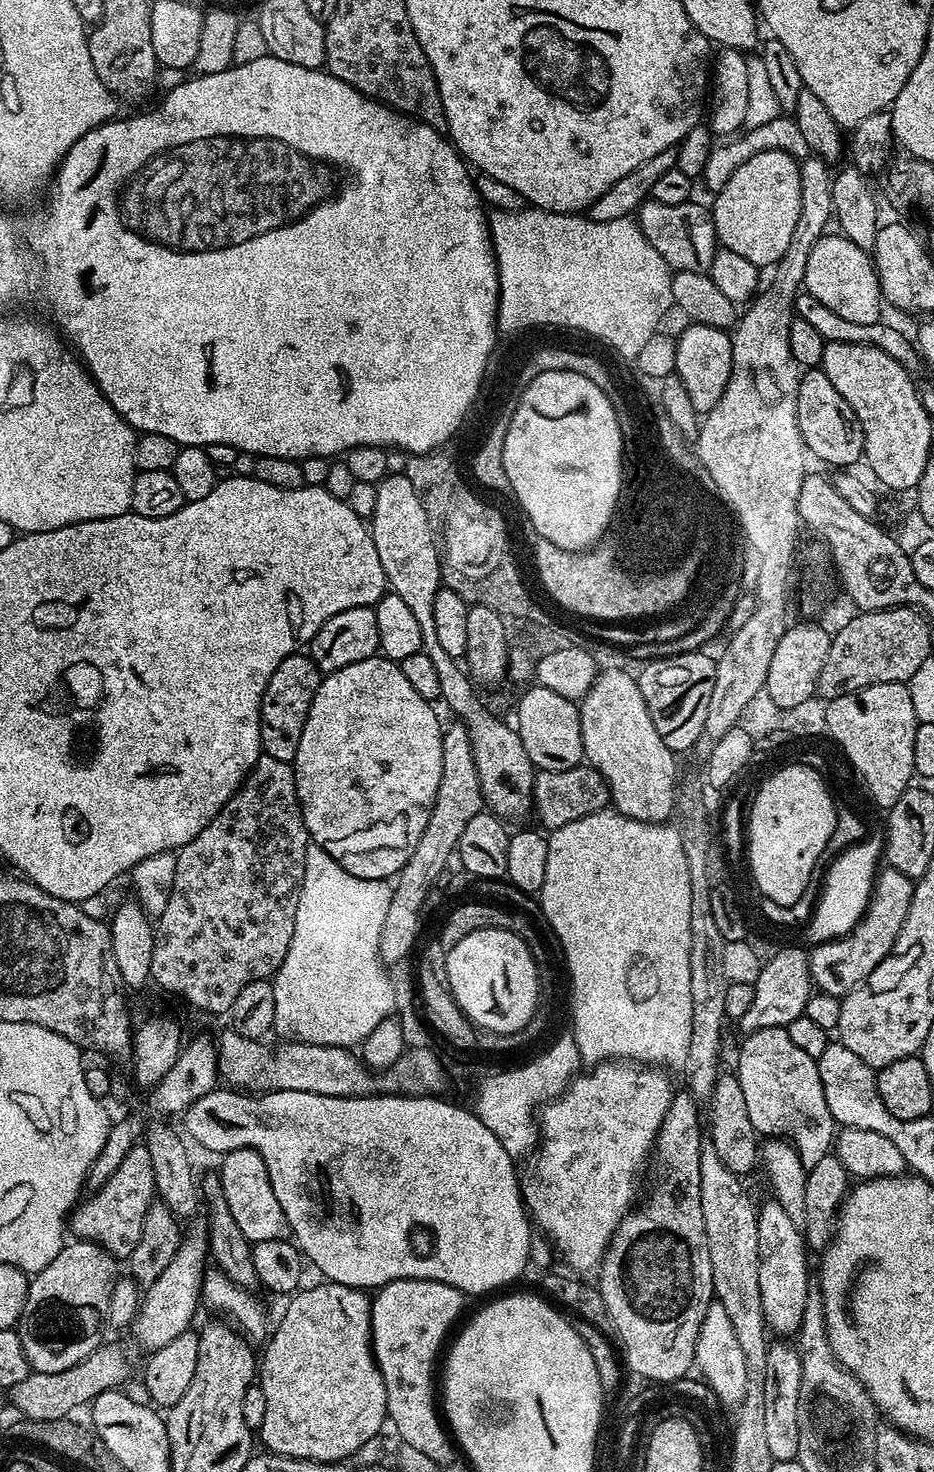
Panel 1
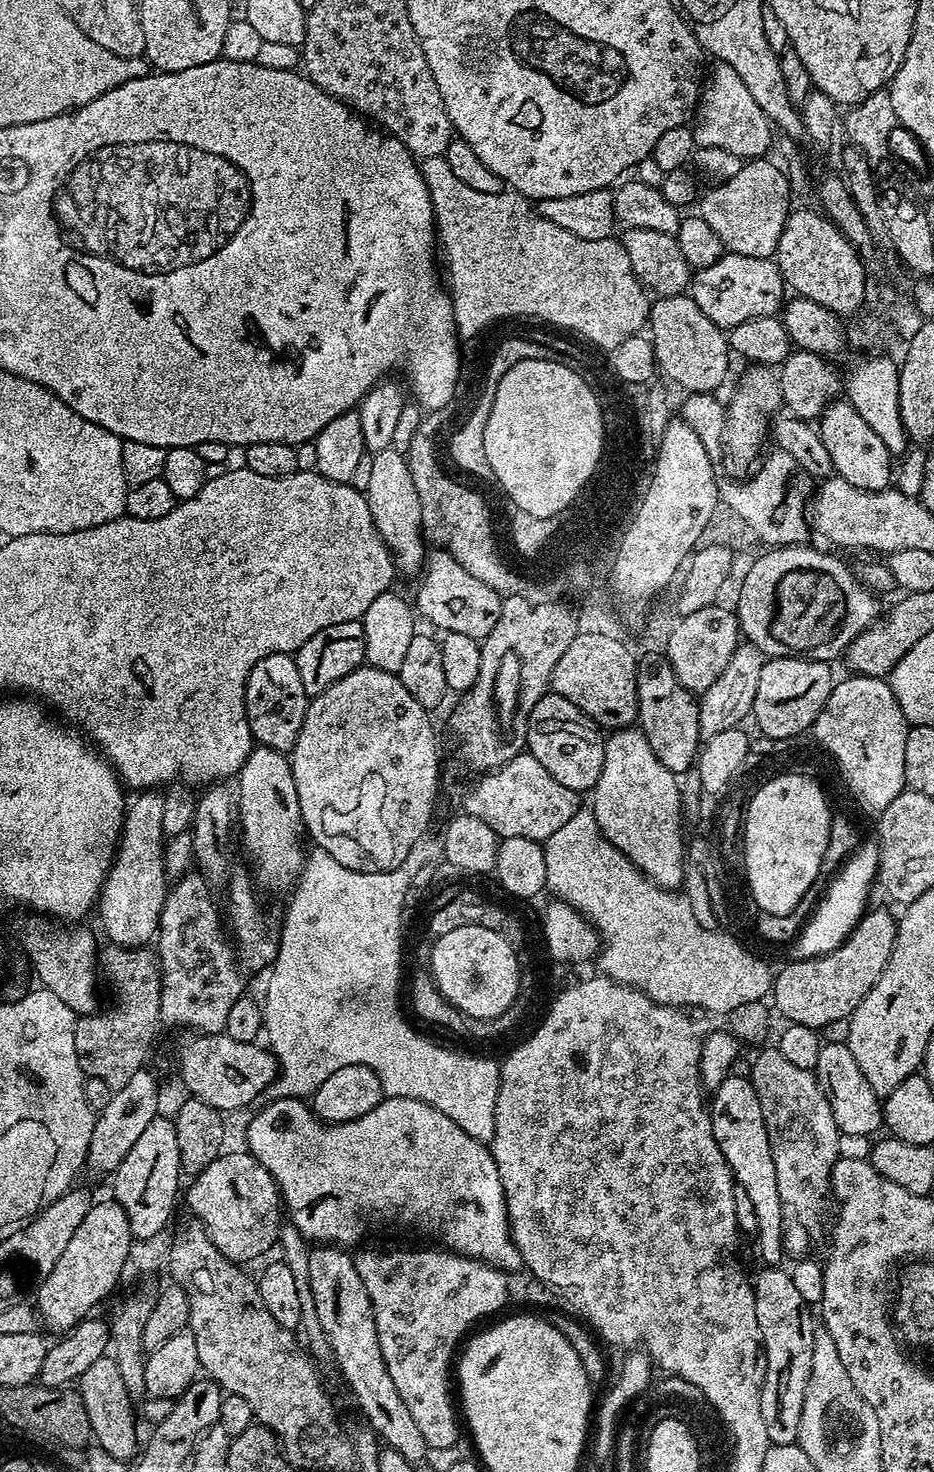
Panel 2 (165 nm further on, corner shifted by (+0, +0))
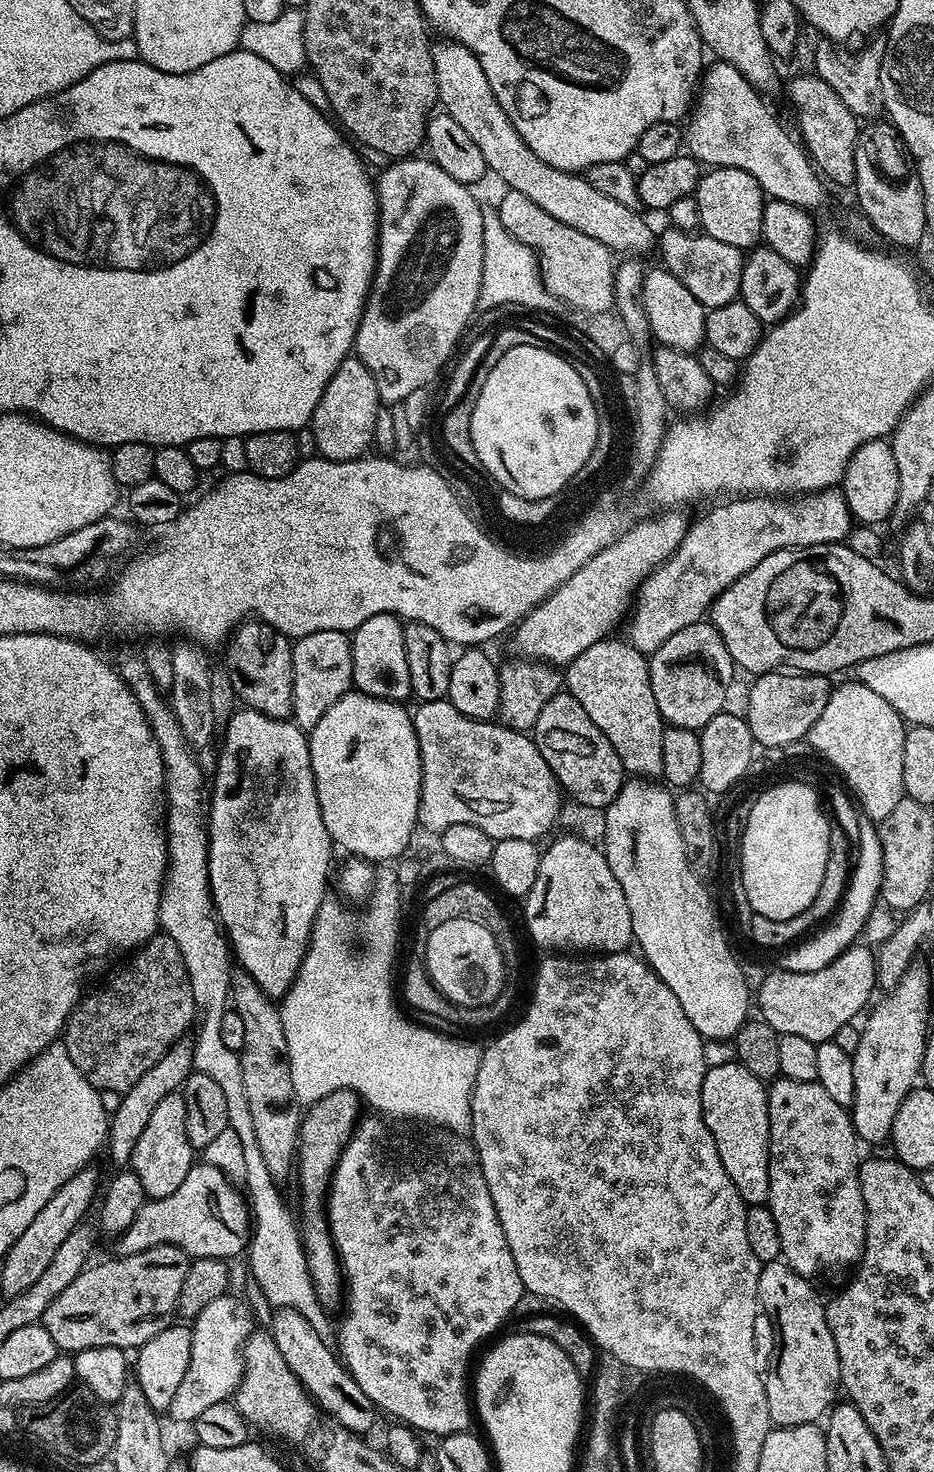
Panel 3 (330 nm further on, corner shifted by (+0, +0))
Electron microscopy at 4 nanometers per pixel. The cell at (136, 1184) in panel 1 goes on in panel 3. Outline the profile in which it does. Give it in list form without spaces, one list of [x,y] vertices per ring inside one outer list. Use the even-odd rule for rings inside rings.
[[[174,1091],[166,1094],[166,1098],[162,1098],[151,1112],[150,1122],[146,1122],[146,1130],[142,1130],[134,1146],[130,1171],[138,1174],[145,1197],[161,1200],[182,1186],[194,1163],[192,1156],[194,1150],[190,1146],[190,1138],[186,1138],[186,1102],[179,1091]]]

